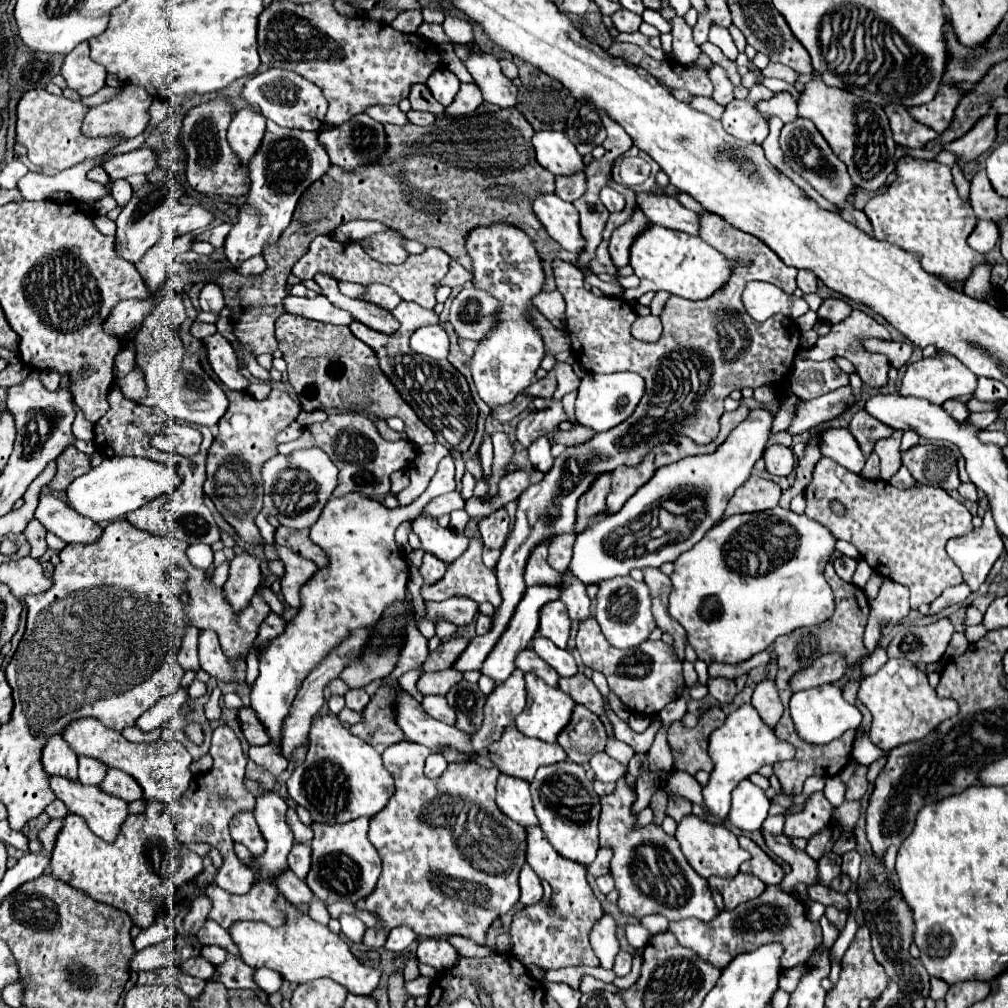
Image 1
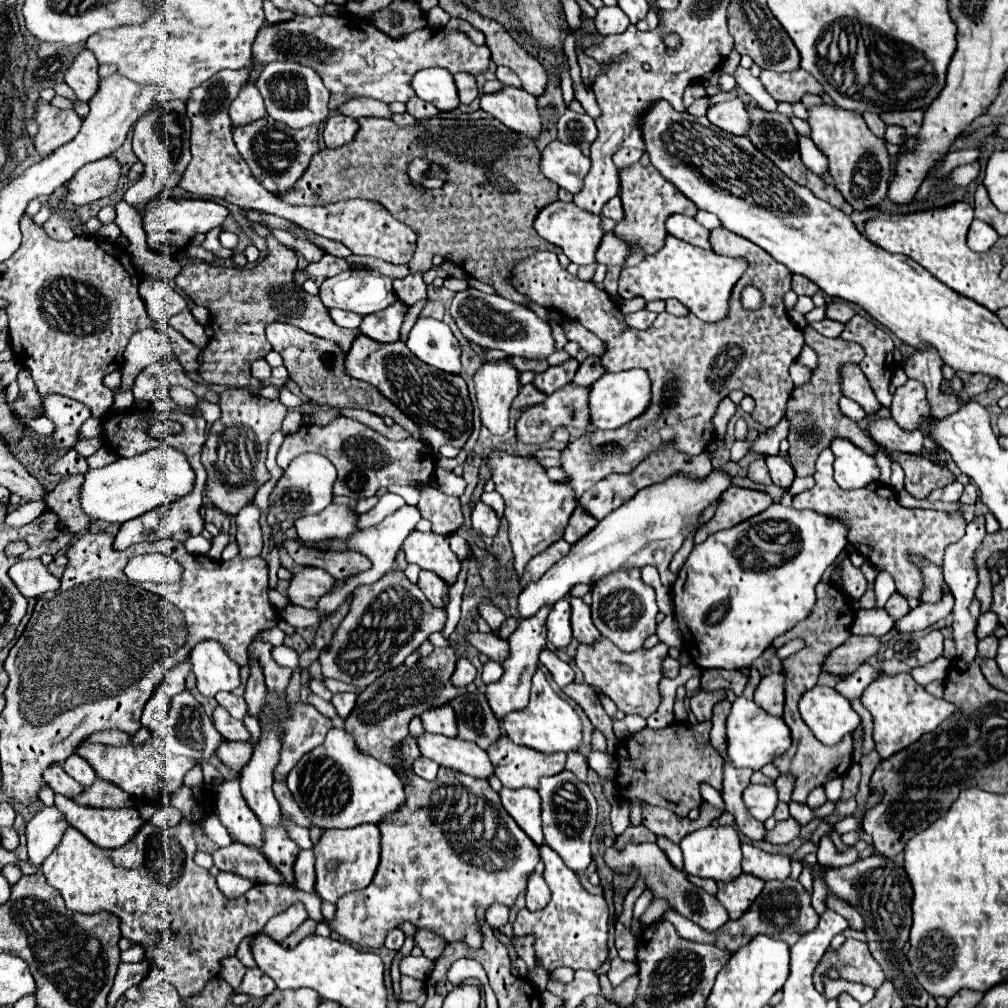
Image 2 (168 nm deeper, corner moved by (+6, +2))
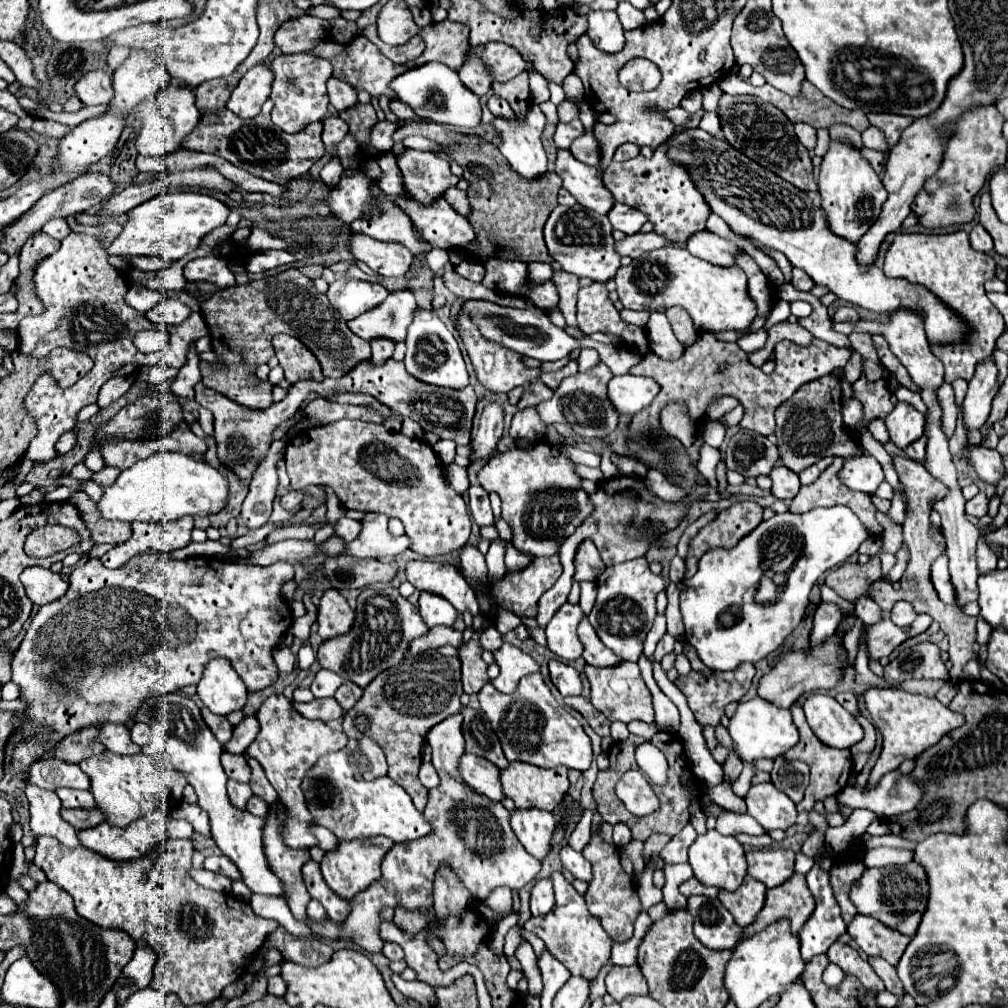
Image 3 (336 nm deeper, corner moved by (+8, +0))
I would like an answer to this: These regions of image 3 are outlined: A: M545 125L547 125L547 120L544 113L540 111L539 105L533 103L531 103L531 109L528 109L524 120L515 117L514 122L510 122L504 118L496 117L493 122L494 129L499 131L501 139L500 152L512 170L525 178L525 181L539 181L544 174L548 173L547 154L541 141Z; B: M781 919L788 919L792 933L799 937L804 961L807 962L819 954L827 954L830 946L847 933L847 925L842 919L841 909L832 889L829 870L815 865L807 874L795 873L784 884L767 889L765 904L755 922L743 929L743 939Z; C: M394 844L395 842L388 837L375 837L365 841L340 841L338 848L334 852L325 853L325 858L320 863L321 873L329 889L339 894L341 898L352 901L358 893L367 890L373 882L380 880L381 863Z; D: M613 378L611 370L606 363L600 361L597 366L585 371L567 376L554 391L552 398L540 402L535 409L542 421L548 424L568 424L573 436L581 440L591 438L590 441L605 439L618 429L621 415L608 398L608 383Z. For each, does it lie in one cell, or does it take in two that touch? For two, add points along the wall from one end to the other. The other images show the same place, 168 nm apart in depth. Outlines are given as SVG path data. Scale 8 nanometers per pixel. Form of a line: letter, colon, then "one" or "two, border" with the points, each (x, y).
A: one
B: two, border (805, 875), (807, 888), (813, 897), (814, 906), (797, 934)
C: one
D: one

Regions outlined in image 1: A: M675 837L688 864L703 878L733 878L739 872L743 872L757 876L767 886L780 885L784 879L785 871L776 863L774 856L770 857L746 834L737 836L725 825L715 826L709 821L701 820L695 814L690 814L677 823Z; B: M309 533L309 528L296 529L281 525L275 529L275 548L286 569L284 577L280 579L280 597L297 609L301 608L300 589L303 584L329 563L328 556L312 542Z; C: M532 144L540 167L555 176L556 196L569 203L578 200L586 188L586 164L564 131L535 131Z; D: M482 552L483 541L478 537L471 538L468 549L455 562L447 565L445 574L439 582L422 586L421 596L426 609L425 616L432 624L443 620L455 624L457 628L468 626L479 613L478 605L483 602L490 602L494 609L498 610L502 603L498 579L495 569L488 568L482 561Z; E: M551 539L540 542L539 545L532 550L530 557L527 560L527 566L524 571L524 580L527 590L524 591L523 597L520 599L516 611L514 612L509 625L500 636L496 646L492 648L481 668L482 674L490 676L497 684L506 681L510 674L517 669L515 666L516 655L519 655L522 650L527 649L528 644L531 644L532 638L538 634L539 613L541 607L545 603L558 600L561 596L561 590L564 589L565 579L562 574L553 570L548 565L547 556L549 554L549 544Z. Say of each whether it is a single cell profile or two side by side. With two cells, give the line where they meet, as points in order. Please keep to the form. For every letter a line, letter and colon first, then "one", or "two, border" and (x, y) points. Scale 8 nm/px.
A: two, border (737, 836), (739, 845), (750, 855), (738, 868), (739, 871)
B: two, border (275, 545), (287, 546), (294, 552), (309, 559), (318, 569)
C: two, border (584, 171), (569, 175), (555, 177)
D: two, border (424, 601), (441, 601), (448, 597), (461, 595), (471, 598), (478, 604)
E: two, border (562, 578), (557, 584), (526, 586)

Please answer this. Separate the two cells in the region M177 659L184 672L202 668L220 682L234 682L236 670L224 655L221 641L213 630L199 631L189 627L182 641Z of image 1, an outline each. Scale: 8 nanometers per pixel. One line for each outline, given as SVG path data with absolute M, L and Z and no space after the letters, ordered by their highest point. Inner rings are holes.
M189 627L183 638L181 649L177 653L177 659L184 672L200 670L198 654L199 634L199 630Z
M213 630L200 631L199 644L199 666L212 678L220 682L234 682L236 670L228 662L229 658L224 655L221 641Z

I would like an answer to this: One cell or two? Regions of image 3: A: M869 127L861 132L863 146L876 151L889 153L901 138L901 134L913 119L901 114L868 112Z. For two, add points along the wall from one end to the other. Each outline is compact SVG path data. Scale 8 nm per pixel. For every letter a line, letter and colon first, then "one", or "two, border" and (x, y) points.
A: two, border (869, 125), (875, 125), (884, 134), (886, 143), (890, 147)

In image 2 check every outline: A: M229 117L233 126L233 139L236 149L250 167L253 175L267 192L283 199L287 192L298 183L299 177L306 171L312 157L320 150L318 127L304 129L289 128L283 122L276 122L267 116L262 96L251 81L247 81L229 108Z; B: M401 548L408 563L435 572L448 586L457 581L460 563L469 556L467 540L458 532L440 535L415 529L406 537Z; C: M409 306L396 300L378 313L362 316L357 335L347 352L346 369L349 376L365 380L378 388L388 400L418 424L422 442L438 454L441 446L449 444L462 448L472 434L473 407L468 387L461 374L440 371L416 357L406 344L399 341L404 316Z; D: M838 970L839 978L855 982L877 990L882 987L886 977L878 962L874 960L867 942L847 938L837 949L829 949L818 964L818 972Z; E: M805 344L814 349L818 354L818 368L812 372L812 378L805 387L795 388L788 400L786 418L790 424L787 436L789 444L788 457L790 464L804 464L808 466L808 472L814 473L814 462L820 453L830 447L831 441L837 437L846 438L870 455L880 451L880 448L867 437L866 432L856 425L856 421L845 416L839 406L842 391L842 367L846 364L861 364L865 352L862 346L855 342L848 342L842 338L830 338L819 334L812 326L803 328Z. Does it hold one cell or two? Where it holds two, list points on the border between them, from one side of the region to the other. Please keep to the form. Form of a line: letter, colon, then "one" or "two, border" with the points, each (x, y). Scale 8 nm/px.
A: two, border (266, 116), (264, 115), (257, 120), (233, 128)
B: two, border (449, 535), (449, 546), (461, 560)
C: two, border (358, 332), (382, 342), (398, 341)
D: one
E: one

